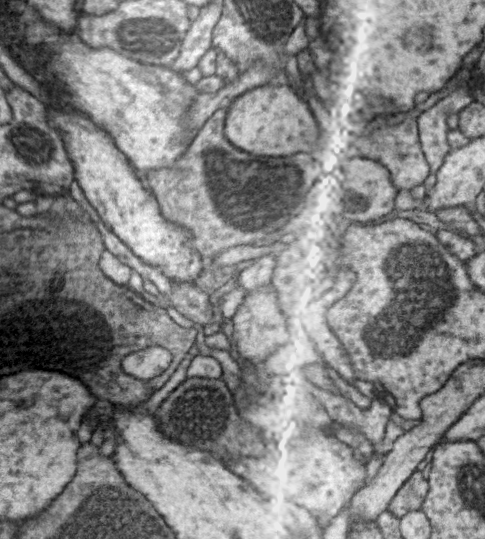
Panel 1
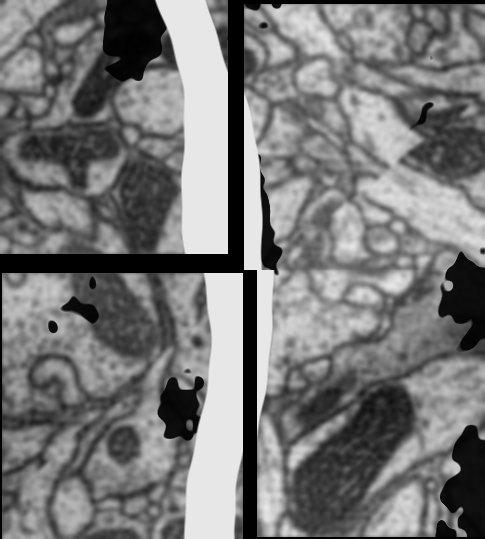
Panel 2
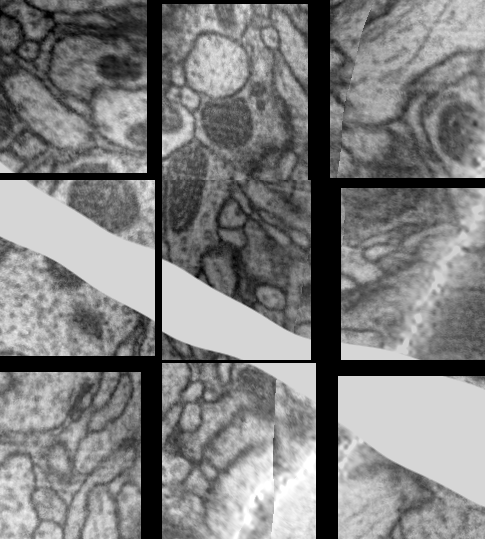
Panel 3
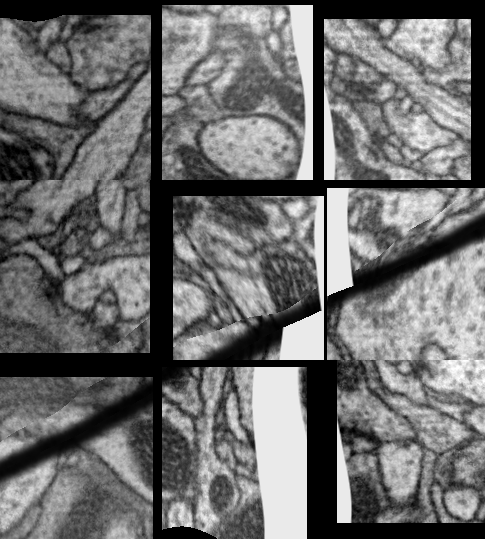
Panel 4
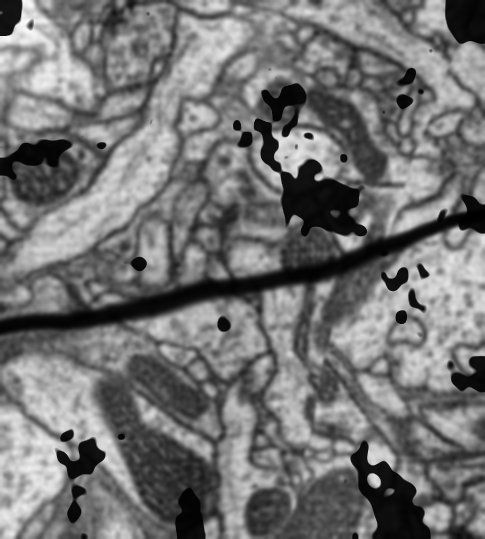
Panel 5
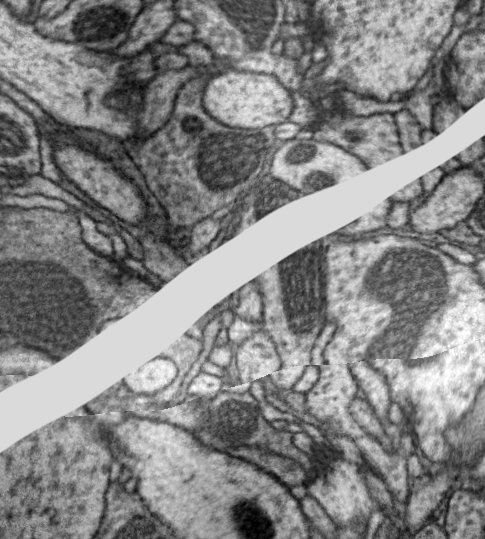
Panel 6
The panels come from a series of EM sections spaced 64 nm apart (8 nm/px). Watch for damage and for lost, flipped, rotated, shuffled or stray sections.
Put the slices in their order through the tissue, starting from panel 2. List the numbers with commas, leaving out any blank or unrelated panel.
2, 5, 4, 3, 6, 1

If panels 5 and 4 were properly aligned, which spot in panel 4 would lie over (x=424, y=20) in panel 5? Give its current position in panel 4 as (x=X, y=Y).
(x=402, y=39)

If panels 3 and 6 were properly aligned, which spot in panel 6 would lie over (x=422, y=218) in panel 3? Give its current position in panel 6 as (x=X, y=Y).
(x=77, y=197)

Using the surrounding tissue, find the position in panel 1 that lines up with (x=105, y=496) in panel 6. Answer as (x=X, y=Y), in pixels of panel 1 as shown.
(x=72, y=463)

